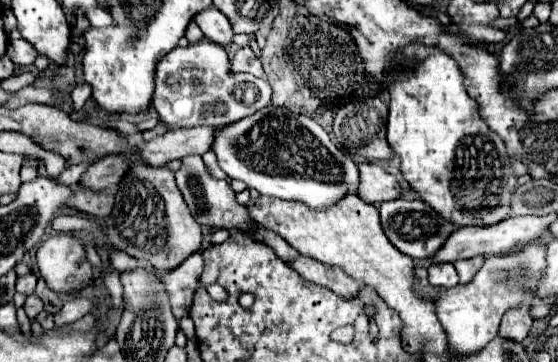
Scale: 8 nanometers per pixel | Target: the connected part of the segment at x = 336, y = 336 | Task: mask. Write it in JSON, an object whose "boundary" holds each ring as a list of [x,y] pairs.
{"boundary":[[[347,325],[333,331],[333,333],[331,334],[331,339],[336,342],[346,344],[351,342],[351,340],[353,339],[354,333],[355,333],[355,330],[353,326]]]}

